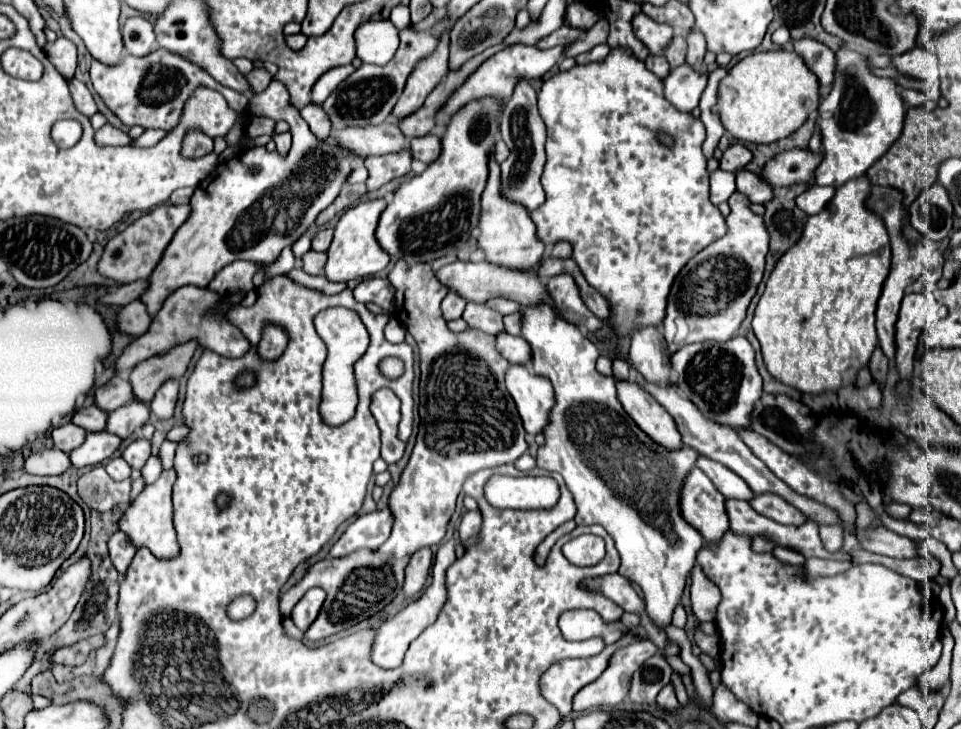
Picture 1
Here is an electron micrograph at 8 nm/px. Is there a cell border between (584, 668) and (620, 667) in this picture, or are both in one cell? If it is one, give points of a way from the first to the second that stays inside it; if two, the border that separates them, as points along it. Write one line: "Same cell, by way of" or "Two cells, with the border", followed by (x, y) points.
Two cells, with the border (572, 710), (573, 697), (585, 685), (591, 684), (603, 674), (603, 671), (610, 665), (611, 657), (616, 652), (619, 652), (619, 649), (648, 640)

